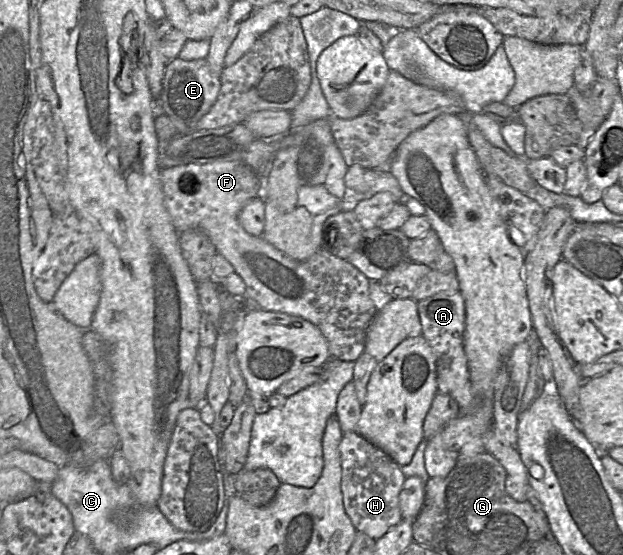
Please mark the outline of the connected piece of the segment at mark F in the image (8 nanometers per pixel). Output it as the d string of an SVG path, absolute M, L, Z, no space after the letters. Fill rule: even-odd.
M224 161L211 164L189 164L160 170L164 205L176 230L189 229L204 232L221 254L232 265L234 273L245 283L246 300L265 311L280 312L301 317L314 324L328 343L332 358L357 361L364 352L367 329L378 312L369 296L370 280L347 260L321 248L310 258L298 261L268 243L262 236L249 235L238 221L241 209L263 192L263 180L242 161Z

